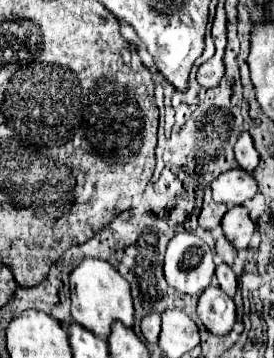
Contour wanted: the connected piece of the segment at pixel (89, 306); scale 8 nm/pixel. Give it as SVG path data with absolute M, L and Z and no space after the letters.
M85 259L79 267L71 271L71 319L79 325L85 325L87 331L97 337L109 337L113 321L121 321L125 327L133 327L133 299L129 293L129 283L115 271L107 261Z

